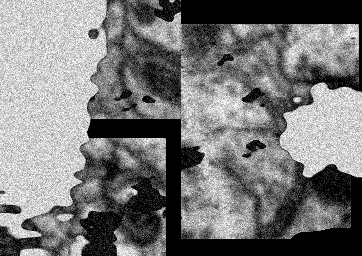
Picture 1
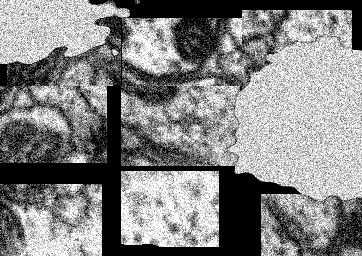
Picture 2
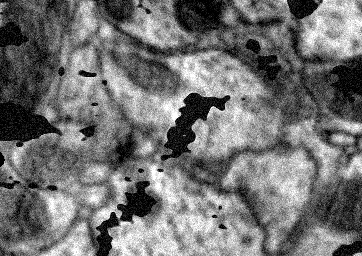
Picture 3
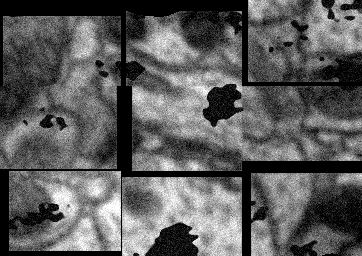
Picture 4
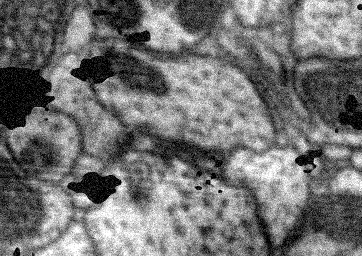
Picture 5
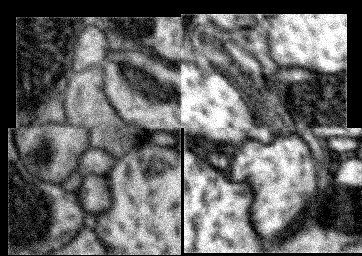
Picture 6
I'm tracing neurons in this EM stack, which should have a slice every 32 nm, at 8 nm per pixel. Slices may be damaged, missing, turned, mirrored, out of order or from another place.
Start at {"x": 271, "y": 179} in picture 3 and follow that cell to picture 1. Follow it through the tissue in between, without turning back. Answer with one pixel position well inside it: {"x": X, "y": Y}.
{"x": 268, "y": 166}

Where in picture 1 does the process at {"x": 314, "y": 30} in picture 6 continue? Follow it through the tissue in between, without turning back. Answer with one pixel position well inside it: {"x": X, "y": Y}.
{"x": 333, "y": 38}

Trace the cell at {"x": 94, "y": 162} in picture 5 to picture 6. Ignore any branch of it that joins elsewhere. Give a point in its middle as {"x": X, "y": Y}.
{"x": 94, "y": 161}

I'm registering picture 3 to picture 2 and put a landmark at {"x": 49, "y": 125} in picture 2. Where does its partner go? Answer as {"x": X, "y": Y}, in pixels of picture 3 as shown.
{"x": 75, "y": 139}

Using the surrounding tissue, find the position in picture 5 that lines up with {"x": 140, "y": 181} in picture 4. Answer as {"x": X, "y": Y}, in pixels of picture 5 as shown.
{"x": 144, "y": 176}

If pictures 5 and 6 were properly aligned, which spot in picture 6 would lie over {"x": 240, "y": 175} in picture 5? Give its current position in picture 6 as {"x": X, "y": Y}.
{"x": 246, "y": 172}

